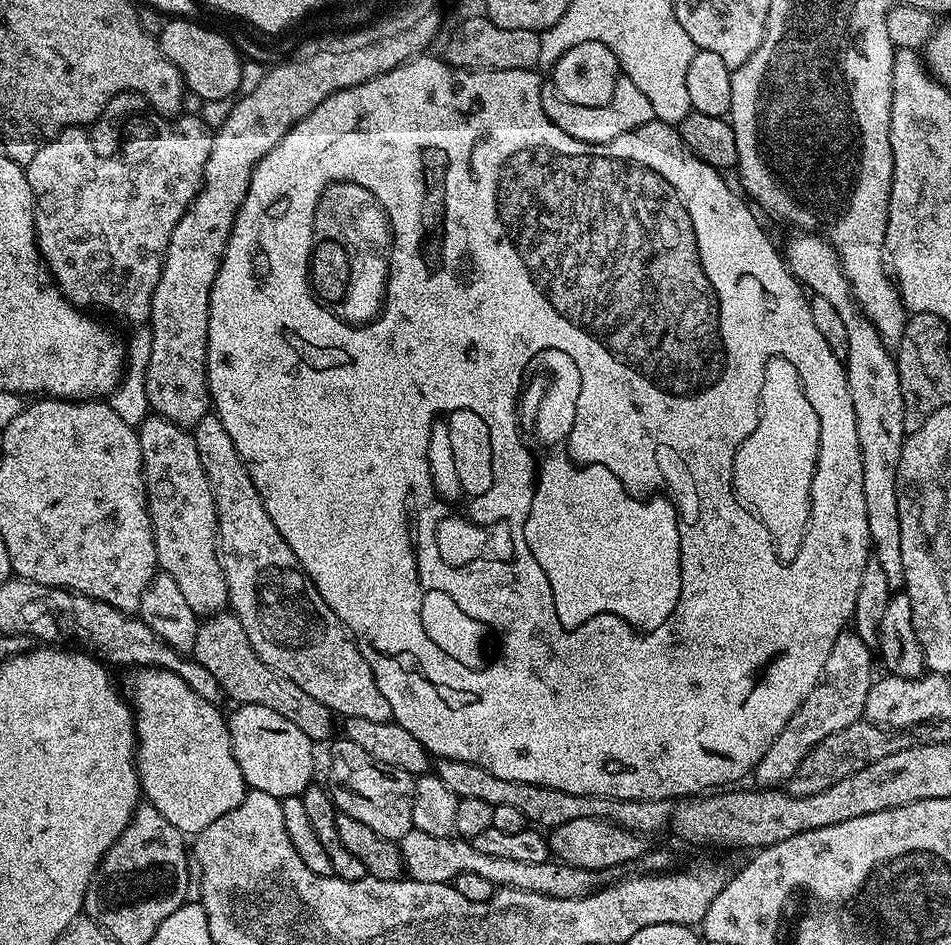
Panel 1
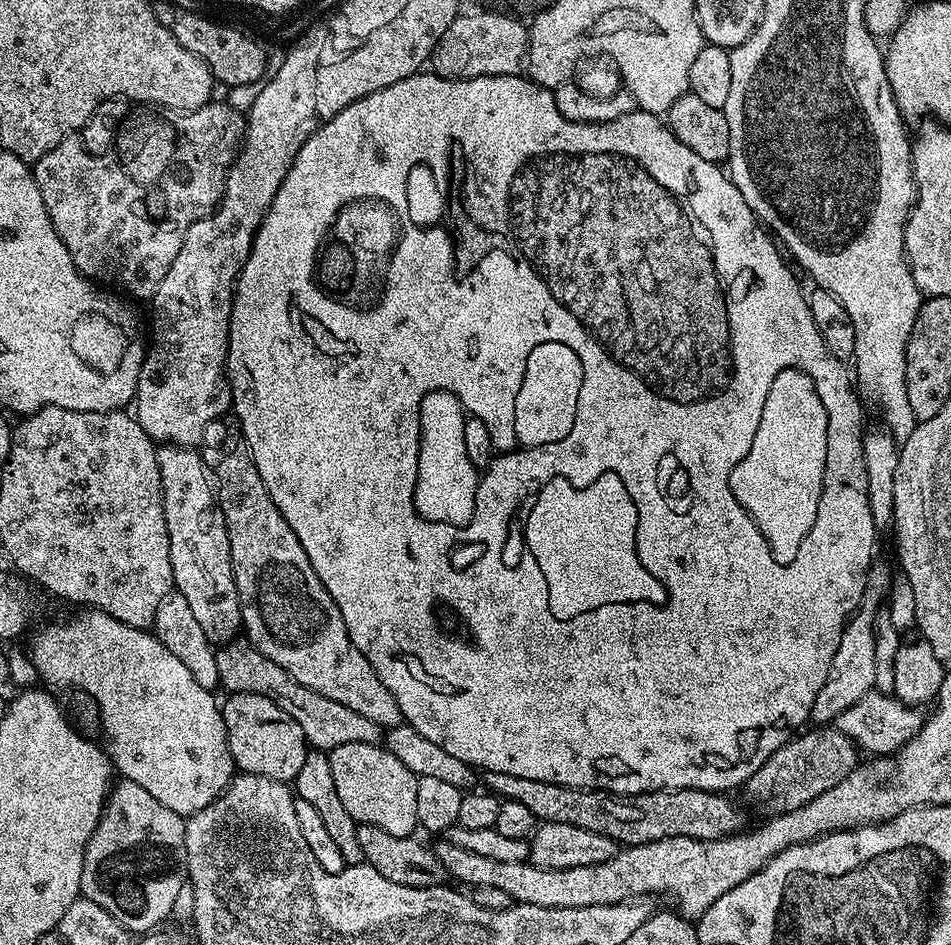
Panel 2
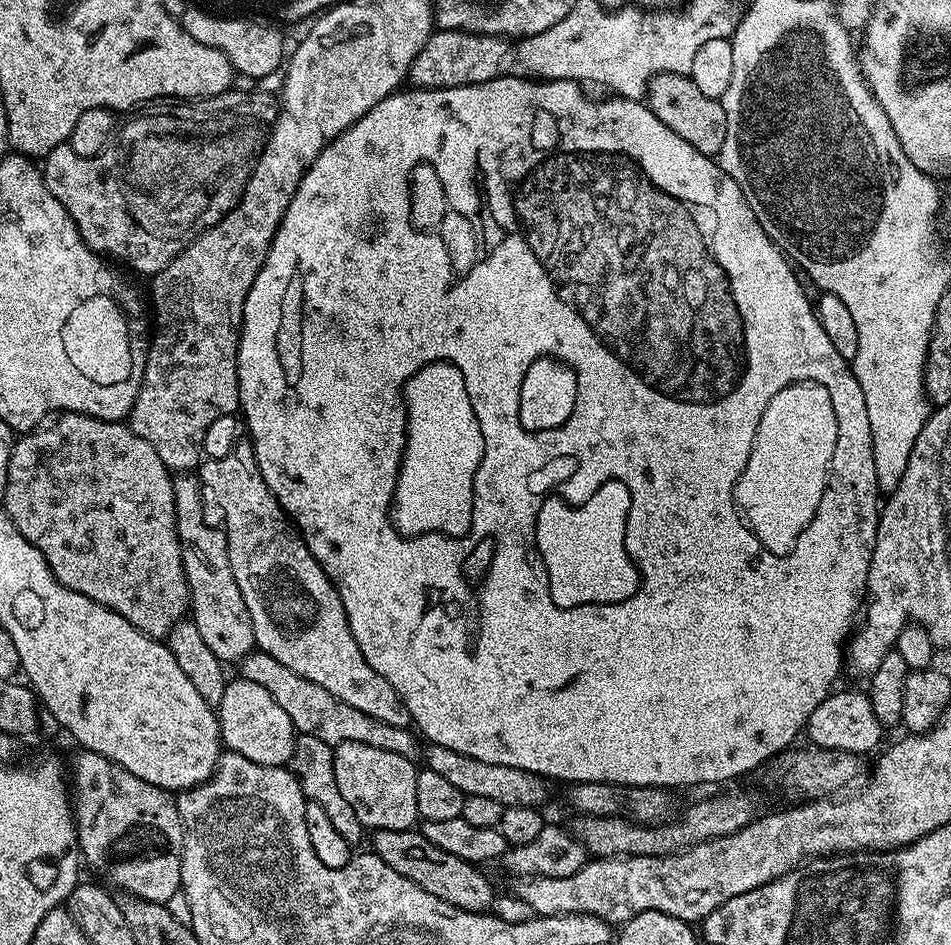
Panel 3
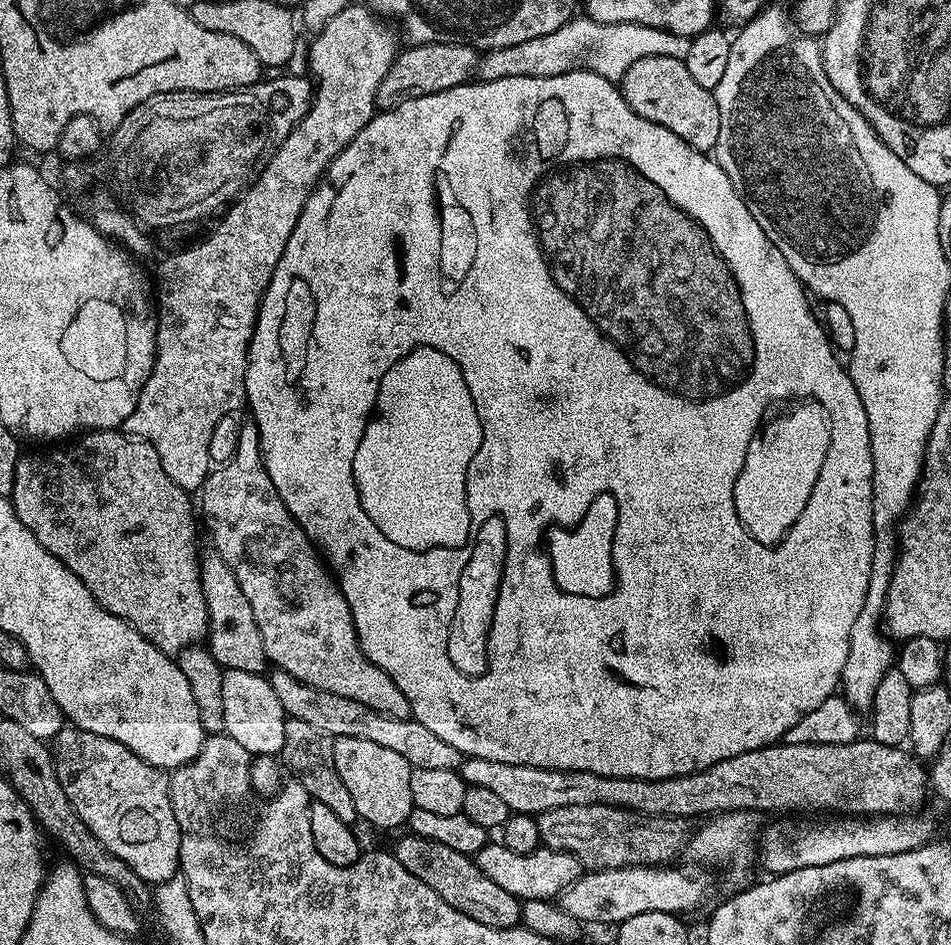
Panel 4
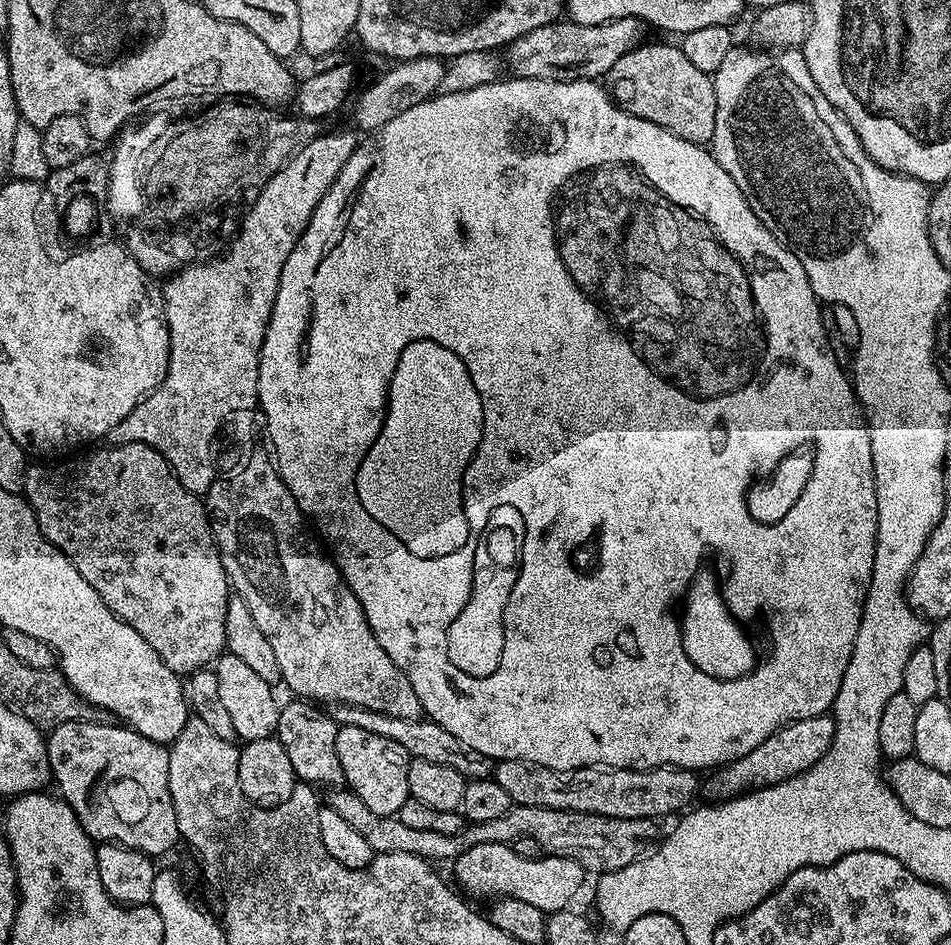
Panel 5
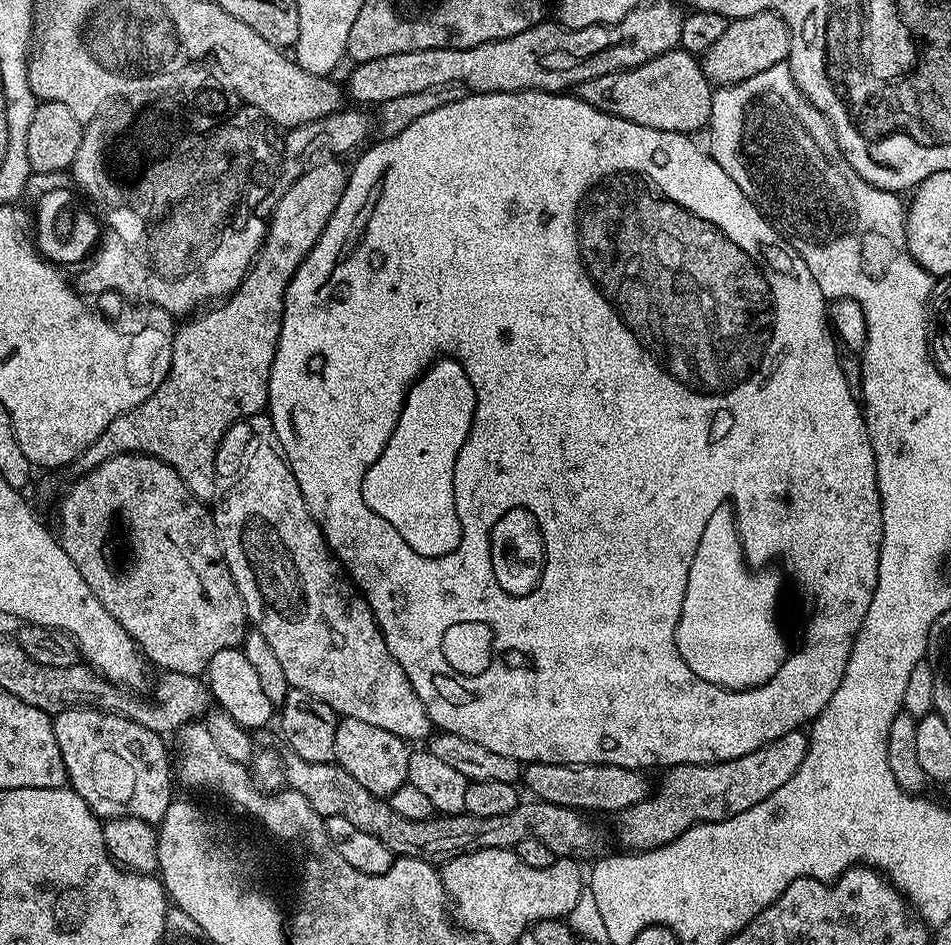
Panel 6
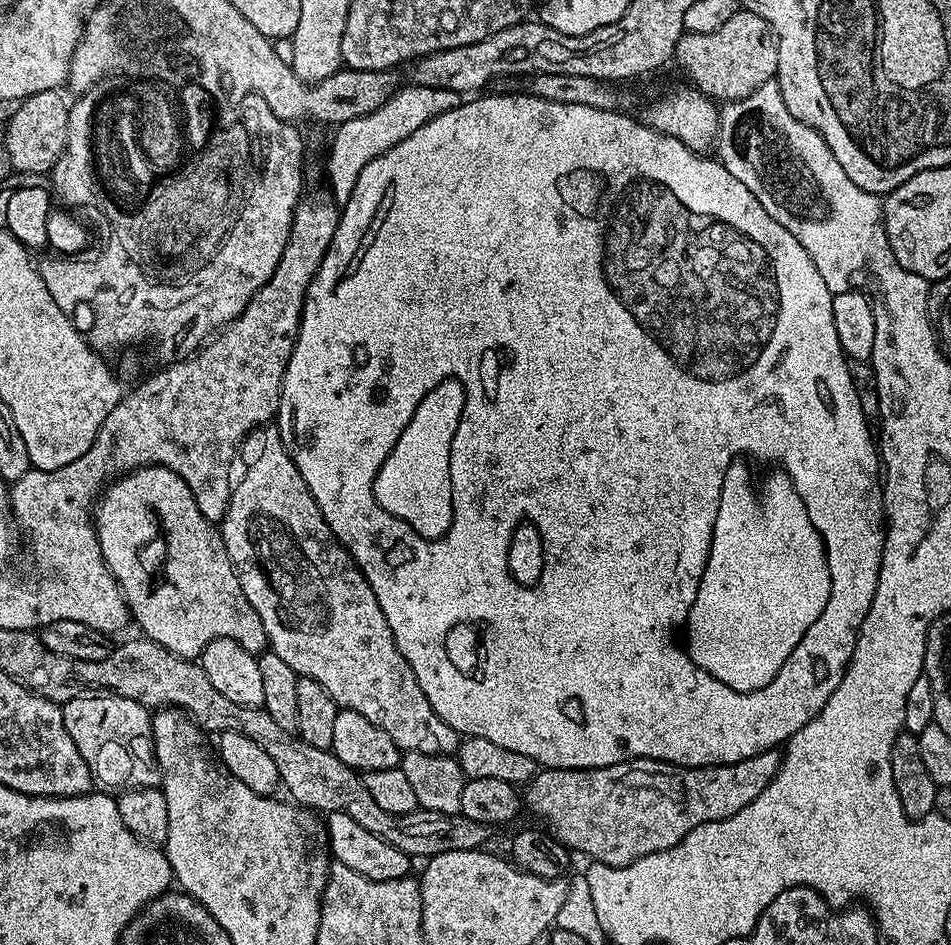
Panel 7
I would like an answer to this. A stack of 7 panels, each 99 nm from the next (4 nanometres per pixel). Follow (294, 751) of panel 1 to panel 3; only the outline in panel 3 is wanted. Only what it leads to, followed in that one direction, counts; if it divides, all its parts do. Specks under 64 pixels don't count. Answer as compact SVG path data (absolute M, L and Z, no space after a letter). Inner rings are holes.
M243 678L229 679L222 702L218 705L218 719L220 739L227 751L242 754L242 758L250 758L250 762L258 762L262 766L283 768L291 761L298 735L296 727L290 722L290 714L286 714L286 710L282 710L282 706L278 706L278 702L274 702L274 698L270 698L270 693L262 686Z

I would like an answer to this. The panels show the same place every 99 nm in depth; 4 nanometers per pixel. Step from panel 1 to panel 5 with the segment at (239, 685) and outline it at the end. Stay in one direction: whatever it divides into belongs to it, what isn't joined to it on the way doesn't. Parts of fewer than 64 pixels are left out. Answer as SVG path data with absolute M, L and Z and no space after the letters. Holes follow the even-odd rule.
M337 703L331 705L330 715L336 724L358 726L361 730L370 730L370 734L382 734L382 738L390 738L390 742L398 742L398 746L402 746L402 750L406 750L411 759L438 762L438 766L450 766L450 770L458 770L458 774L462 774L468 780L482 780L493 775L494 762L489 756L478 754L478 750L470 750L466 742L454 738L450 730L442 730L442 726L438 726L433 720L388 717L381 712L366 710L362 706Z

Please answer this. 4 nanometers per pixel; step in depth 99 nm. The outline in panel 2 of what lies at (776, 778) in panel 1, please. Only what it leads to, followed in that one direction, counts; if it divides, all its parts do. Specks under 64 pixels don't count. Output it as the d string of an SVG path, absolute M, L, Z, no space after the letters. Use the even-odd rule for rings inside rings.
M876 578L869 579L868 586L864 590L862 610L857 611L842 630L838 650L834 650L834 662L830 662L830 674L826 674L826 682L822 686L822 690L818 690L818 698L814 698L811 719L817 725L831 725L842 714L842 710L854 706L854 702L858 702L858 698L862 698L868 692L873 691L872 675L874 674L874 642L876 636L872 632L872 626L881 604L880 584Z

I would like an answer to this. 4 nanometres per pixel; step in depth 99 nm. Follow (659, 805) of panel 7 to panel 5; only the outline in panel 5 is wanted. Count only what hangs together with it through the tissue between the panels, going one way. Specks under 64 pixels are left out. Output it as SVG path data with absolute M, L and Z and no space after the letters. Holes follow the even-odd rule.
M828 714L794 720L784 728L779 728L770 738L766 738L766 742L762 742L762 746L750 750L750 754L738 758L732 764L723 765L708 784L708 792L712 795L709 797L719 797L721 801L730 800L735 796L743 796L746 792L794 778L814 766L814 762L818 762L822 754L830 750L835 729L836 721Z

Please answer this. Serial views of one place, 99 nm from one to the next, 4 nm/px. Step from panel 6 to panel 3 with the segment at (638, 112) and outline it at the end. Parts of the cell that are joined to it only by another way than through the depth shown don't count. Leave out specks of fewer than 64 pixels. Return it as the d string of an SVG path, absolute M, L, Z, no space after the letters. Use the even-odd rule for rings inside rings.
M664 72L656 76L648 83L646 103L658 122L670 126L678 138L686 138L694 150L713 158L719 157L722 142L726 142L726 111L723 110L721 101L706 98L706 94L694 86L691 75Z

